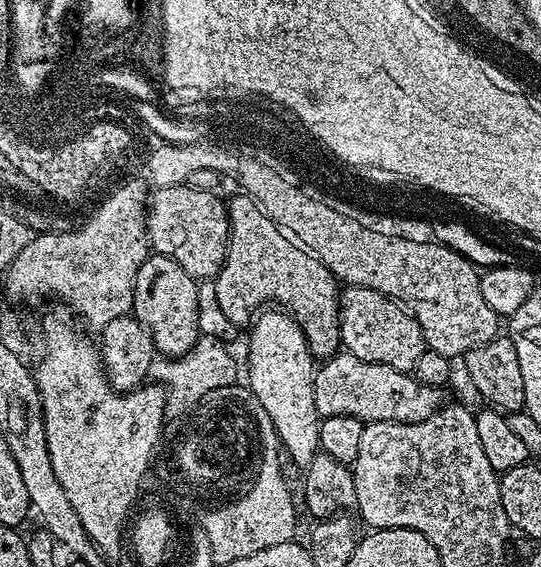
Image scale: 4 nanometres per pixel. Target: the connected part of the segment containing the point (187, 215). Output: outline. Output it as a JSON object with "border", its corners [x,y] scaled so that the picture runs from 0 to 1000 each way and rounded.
{"border":[[[340,323],[294,332],[274,353],[270,411],[277,414],[279,439],[294,451],[318,455],[318,462],[333,462],[344,481],[368,497],[386,496],[403,485],[425,432],[421,360],[407,347]]]}

